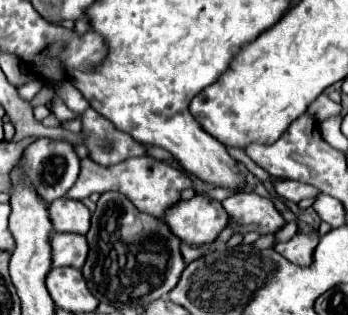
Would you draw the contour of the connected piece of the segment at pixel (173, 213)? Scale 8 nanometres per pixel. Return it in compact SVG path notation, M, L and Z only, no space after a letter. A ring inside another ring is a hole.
M195 194L191 200L179 200L169 206L161 220L187 244L209 244L227 226L227 214L219 200L207 194Z

